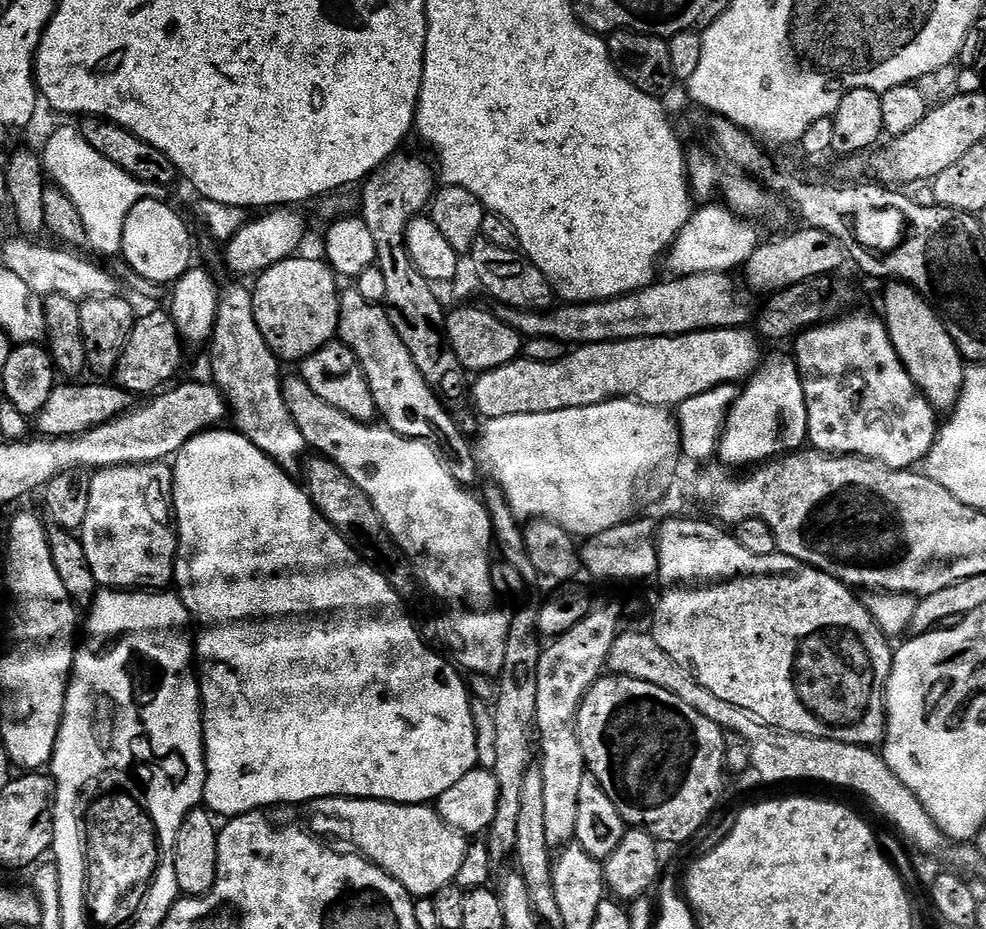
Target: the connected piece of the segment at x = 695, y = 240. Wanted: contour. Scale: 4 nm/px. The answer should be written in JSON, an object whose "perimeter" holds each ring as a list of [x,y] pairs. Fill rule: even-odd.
{"perimeter":[[[708,202],[697,207],[688,225],[679,232],[675,242],[666,253],[666,265],[673,277],[693,276],[694,274],[714,274],[722,272],[732,274],[743,269],[746,261],[762,244],[760,232],[753,221],[741,218],[723,203]]]}

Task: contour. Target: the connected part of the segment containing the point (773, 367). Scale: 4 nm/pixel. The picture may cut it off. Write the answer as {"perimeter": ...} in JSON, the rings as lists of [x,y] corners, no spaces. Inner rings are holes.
{"perimeter":[[[784,356],[773,364],[765,363],[743,385],[740,397],[729,409],[720,436],[718,456],[728,466],[759,466],[778,456],[786,456],[805,447],[808,438],[808,411],[795,359]]]}

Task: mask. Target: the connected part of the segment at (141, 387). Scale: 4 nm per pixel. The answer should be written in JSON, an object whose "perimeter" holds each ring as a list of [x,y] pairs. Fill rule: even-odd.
{"perimeter":[[[167,311],[148,312],[145,316],[143,313],[132,328],[128,345],[124,347],[120,364],[114,373],[115,383],[124,391],[133,394],[139,392],[152,394],[163,389],[169,382],[177,379],[176,371],[184,360],[183,347],[185,348],[185,345],[181,341],[180,331],[176,329],[176,323]]]}

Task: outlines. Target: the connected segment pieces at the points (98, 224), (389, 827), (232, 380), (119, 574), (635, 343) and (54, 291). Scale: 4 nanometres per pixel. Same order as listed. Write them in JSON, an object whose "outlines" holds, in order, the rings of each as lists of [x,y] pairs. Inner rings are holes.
{"outlines":[[[[60,128],[42,147],[42,159],[47,179],[62,189],[78,206],[82,214],[82,226],[86,226],[87,247],[94,248],[104,256],[119,257],[122,252],[122,234],[126,218],[134,206],[143,200],[157,199],[158,189],[154,184],[138,182],[126,170],[114,166],[90,142],[86,142],[83,131],[76,128]]],[[[329,796],[326,800],[311,801],[311,808],[311,827],[317,833],[329,832],[340,840],[349,840],[353,844],[349,845],[359,855],[365,856],[383,872],[389,872],[413,898],[435,897],[438,890],[453,883],[458,870],[462,870],[462,862],[470,847],[469,837],[447,824],[435,807],[428,804],[391,804],[389,800],[353,800],[351,796]]],[[[232,284],[221,291],[211,348],[211,379],[224,396],[230,409],[230,420],[232,416],[236,423],[233,424],[235,431],[261,448],[281,468],[299,469],[306,452],[302,430],[298,430],[298,422],[294,422],[290,410],[286,410],[282,375],[280,376],[282,361],[268,345],[266,338],[262,338],[258,322],[254,322],[254,302],[247,287],[244,289],[240,284]]],[[[167,463],[154,464],[119,464],[117,468],[101,468],[90,482],[90,502],[86,520],[82,522],[78,535],[80,545],[84,547],[86,562],[94,574],[97,585],[104,590],[160,590],[173,583],[174,573],[178,568],[178,532],[174,527],[174,509],[172,506],[172,468]]],[[[709,328],[702,332],[687,332],[684,336],[647,336],[641,340],[611,340],[605,344],[585,344],[569,351],[558,362],[517,358],[501,368],[481,372],[471,385],[470,400],[476,403],[476,408],[484,420],[506,418],[510,414],[546,414],[554,410],[585,408],[621,398],[635,398],[641,404],[651,404],[654,408],[671,409],[711,388],[723,384],[739,385],[747,381],[762,364],[759,343],[761,341],[757,333],[752,330]]],[[[8,238],[3,241],[4,256],[2,262],[30,290],[34,290],[41,298],[46,296],[65,296],[77,302],[95,300],[98,296],[117,295],[116,280],[104,268],[99,268],[92,260],[83,260],[80,254],[69,250],[64,246],[47,248],[44,244],[36,244],[35,239],[20,238],[24,240],[12,240]]]]}

